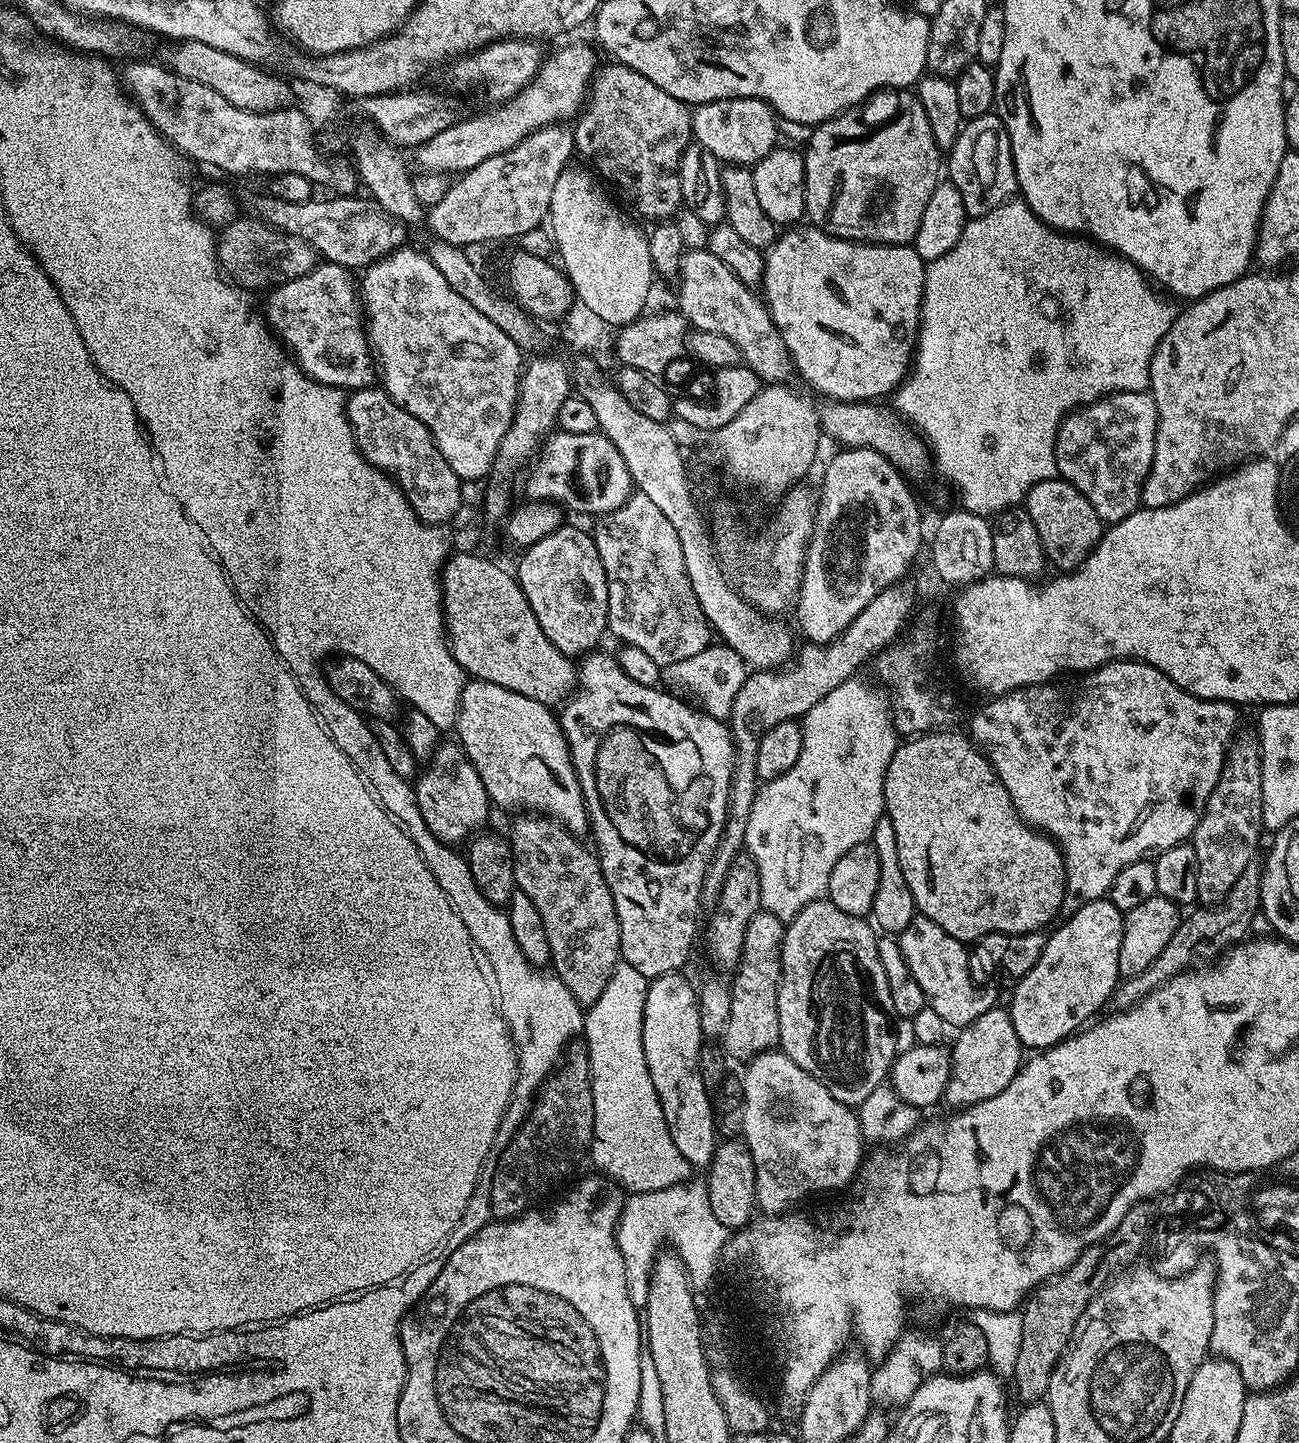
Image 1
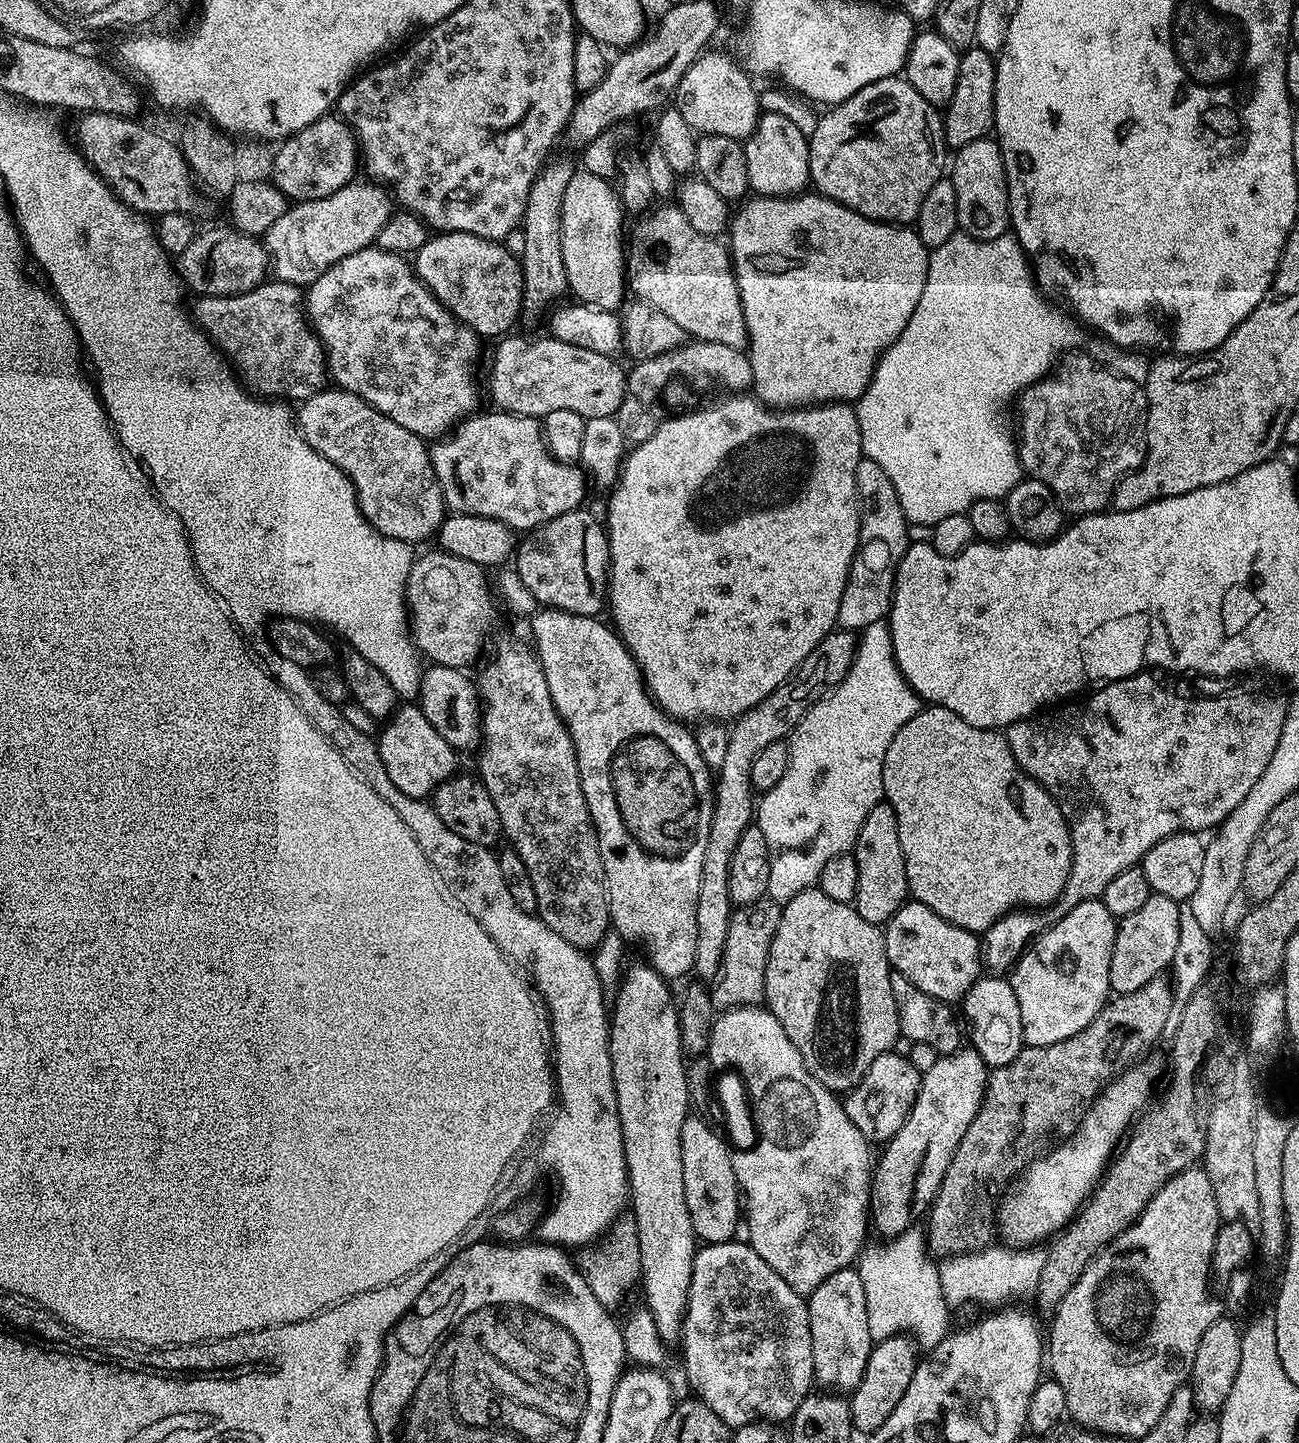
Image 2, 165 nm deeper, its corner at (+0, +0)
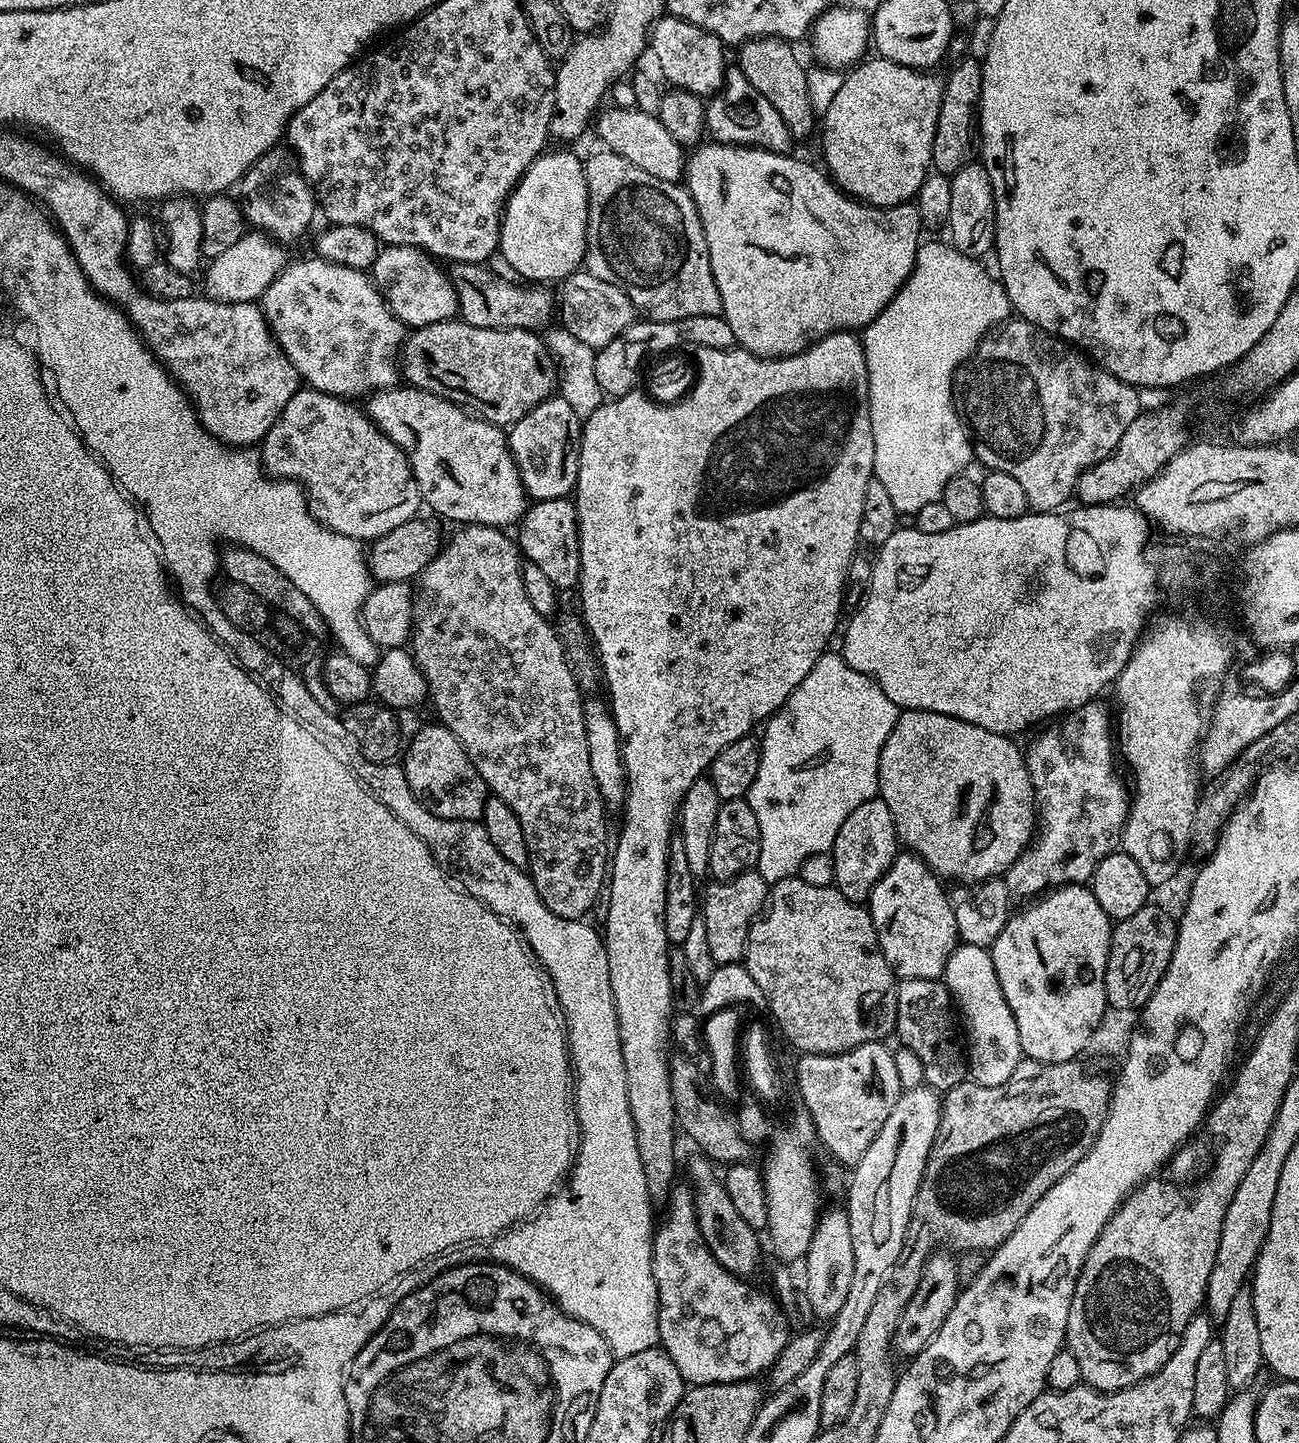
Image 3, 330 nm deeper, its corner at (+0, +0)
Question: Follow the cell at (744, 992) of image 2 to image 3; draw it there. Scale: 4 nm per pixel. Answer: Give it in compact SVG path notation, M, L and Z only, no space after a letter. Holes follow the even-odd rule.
M749 870L732 880L712 882L702 892L702 915L706 924L707 943L715 965L738 964L744 959L752 921L765 911L770 895L770 886L759 872Z

